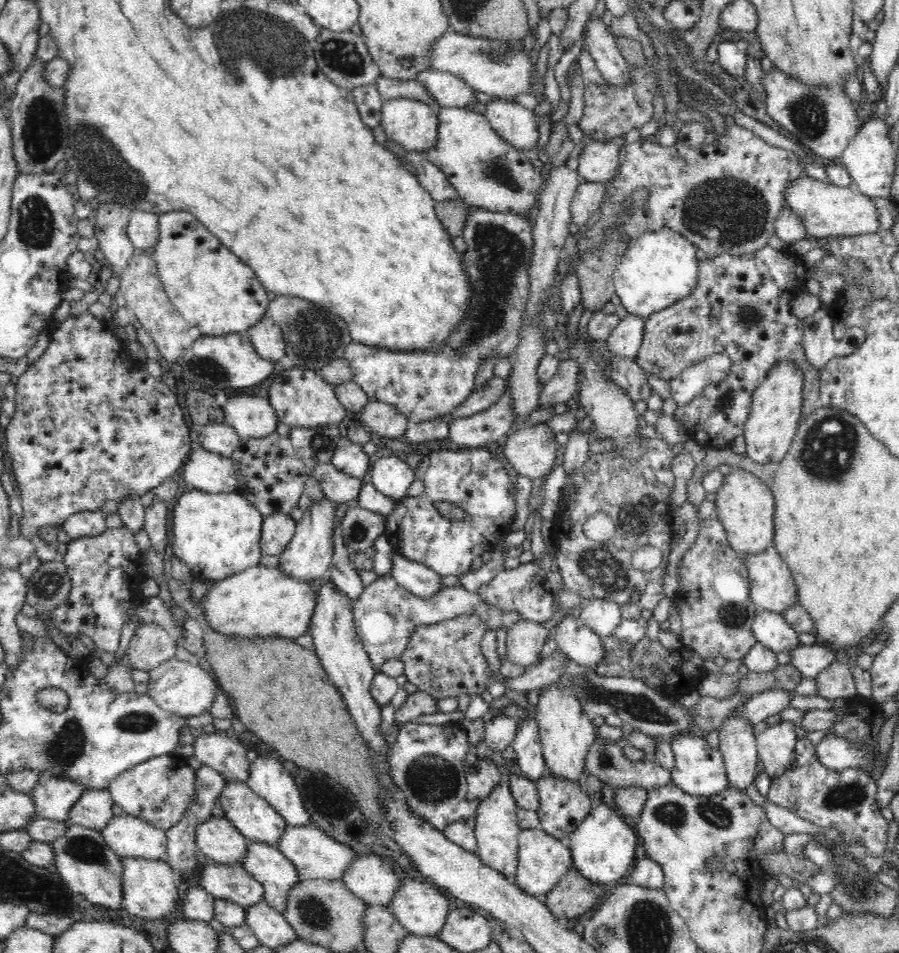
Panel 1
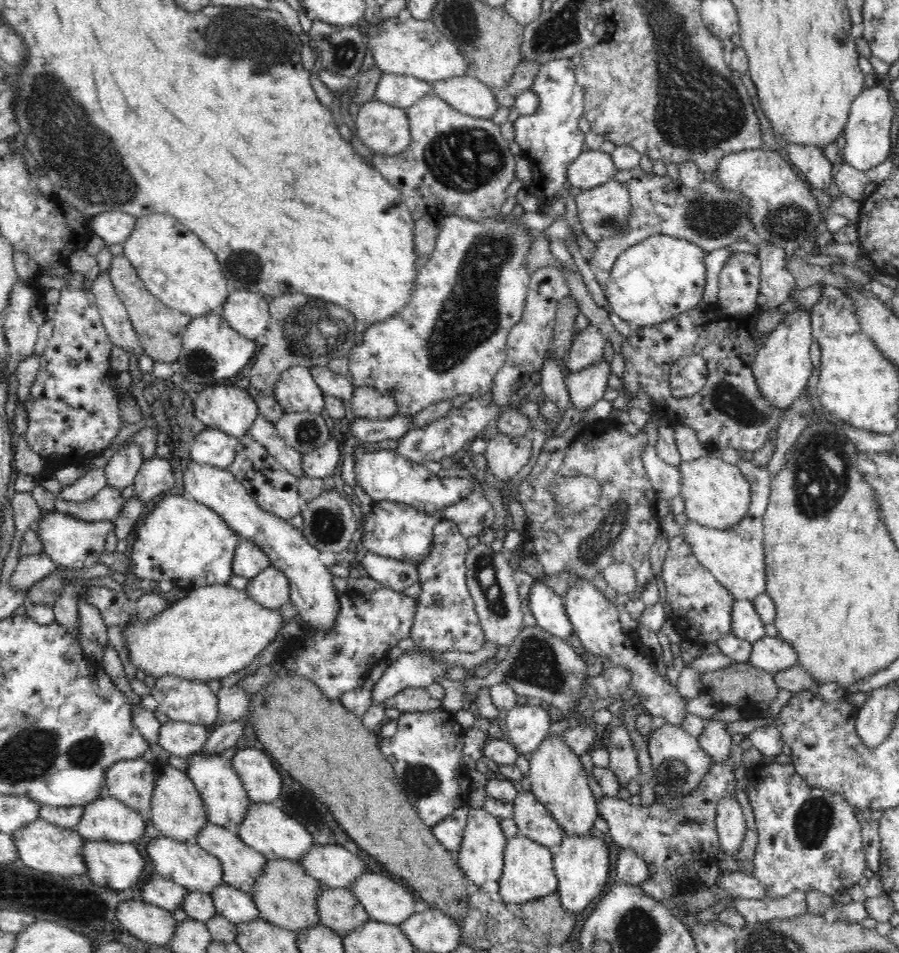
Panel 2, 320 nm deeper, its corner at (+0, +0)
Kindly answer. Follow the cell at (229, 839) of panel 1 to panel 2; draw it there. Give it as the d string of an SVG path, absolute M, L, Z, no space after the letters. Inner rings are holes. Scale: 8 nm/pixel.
M163 764L160 766L154 780L154 792L150 800L151 821L161 834L176 840L195 838L200 828L208 822L204 801L201 799L195 784L187 774L174 766Z

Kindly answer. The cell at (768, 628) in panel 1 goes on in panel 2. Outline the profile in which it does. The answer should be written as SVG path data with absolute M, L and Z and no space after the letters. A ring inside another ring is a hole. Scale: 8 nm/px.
M735 599L732 604L732 633L748 643L756 643L764 636L764 624L748 599Z

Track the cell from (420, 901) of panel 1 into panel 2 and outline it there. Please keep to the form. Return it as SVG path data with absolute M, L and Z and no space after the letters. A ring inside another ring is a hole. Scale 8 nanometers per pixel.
M377 873L358 876L348 890L364 906L371 920L398 925L413 916L416 898L408 888Z

